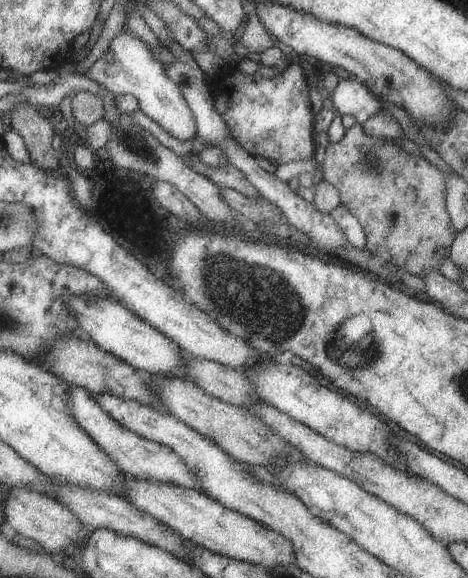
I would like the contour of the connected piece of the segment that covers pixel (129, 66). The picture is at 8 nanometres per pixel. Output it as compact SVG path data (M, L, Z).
M121 28L107 40L107 50L103 52L103 58L99 58L89 68L87 78L111 92L113 96L135 98L141 114L157 122L165 130L165 134L173 136L175 140L193 140L193 136L197 136L193 114L187 108L179 88L167 78L165 66L157 60L157 56L149 50L147 44L137 40L127 30Z

